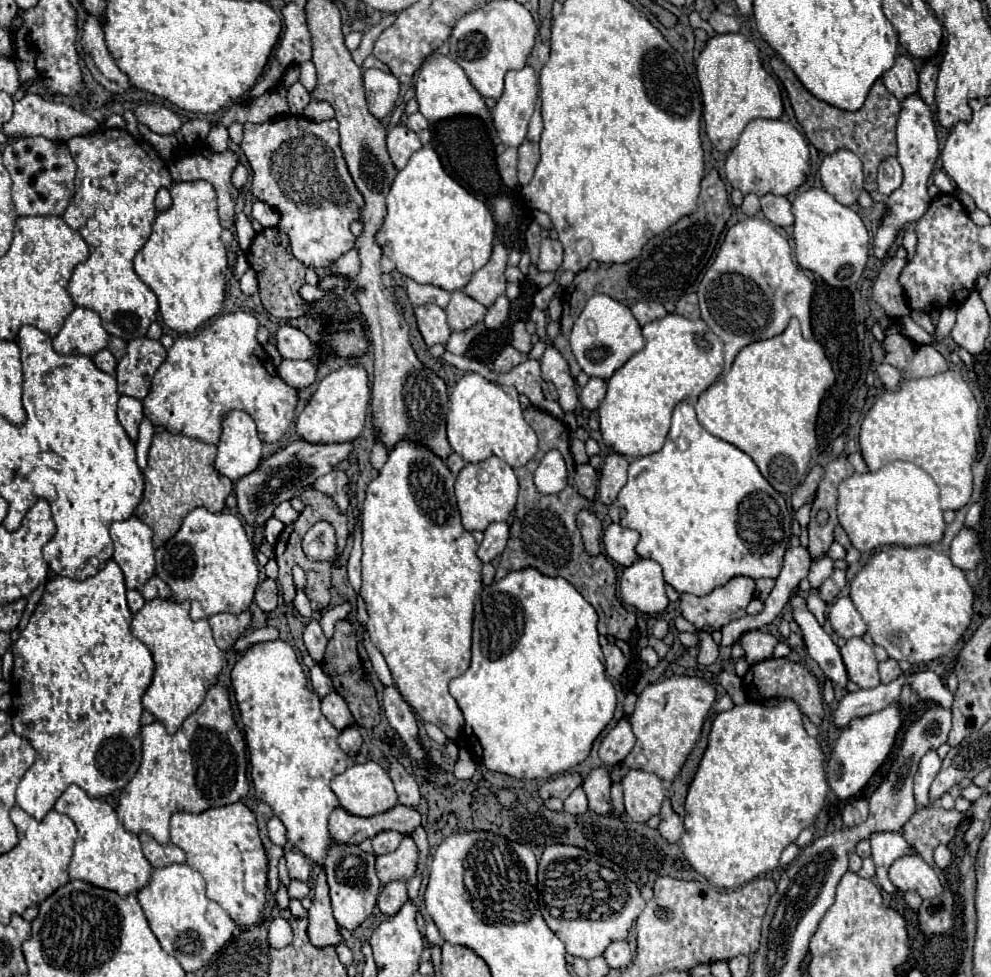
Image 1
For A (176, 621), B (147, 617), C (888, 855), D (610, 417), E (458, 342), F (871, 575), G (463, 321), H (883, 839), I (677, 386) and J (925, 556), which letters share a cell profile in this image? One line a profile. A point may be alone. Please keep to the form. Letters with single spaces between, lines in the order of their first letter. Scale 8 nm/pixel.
A B
C H
D I
E
F J
G

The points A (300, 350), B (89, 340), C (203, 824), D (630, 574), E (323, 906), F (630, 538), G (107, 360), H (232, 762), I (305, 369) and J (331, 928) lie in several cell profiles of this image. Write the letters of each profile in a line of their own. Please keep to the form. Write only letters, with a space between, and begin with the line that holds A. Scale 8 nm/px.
A
B
C
D
E J
F
G
H
I

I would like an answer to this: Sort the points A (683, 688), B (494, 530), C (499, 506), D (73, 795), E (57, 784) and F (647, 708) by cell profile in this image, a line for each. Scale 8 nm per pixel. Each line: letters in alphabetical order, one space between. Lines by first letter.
A F
B
C
D
E

